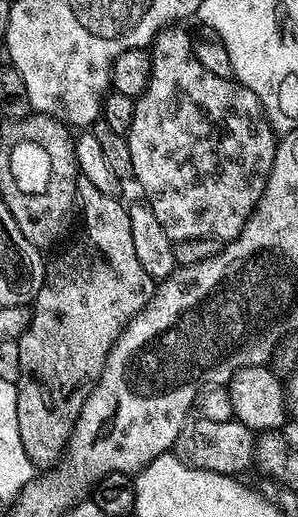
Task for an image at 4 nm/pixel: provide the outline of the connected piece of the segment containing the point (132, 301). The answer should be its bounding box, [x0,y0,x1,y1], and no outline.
[16,180,157,471]

